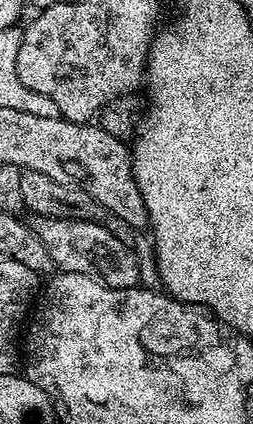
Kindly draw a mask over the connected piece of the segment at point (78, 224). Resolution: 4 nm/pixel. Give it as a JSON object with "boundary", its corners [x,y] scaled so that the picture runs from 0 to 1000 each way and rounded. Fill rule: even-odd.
{"boundary":[[[138,507],[123,512],[119,526],[150,552],[150,561],[166,561],[166,580],[198,590],[206,620],[229,627],[233,639],[368,651],[439,679],[534,679],[553,670],[553,630],[526,578],[502,575],[482,559],[455,557],[435,540],[407,538],[407,526],[372,519],[265,519],[261,514],[182,514]]]}

